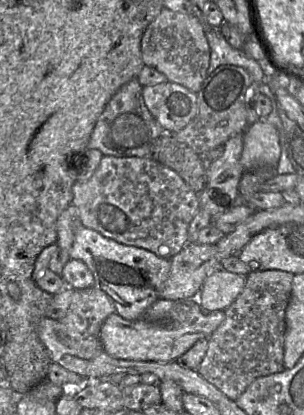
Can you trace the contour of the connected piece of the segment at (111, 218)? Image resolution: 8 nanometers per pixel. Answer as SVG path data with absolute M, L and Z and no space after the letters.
M103 155L100 164L92 177L87 181L76 180L72 186L72 204L76 207L82 225L91 228L103 236L113 239L119 243L144 248L159 257L170 259L179 253L188 242L188 227L200 209L198 193L194 192L184 180L172 169L162 165L152 157L115 157Z

